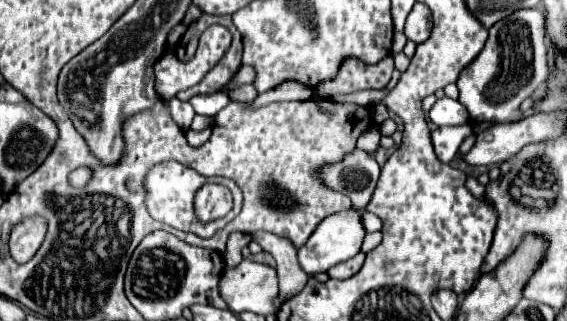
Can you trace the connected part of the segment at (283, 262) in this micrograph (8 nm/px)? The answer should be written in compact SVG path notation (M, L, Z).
M262 230L254 232L252 238L262 246L262 250L270 252L276 260L278 282L280 282L280 300L288 300L296 296L308 282L308 274L298 264L296 248L292 248L292 244L288 244L286 240L280 242L278 236L272 236Z

